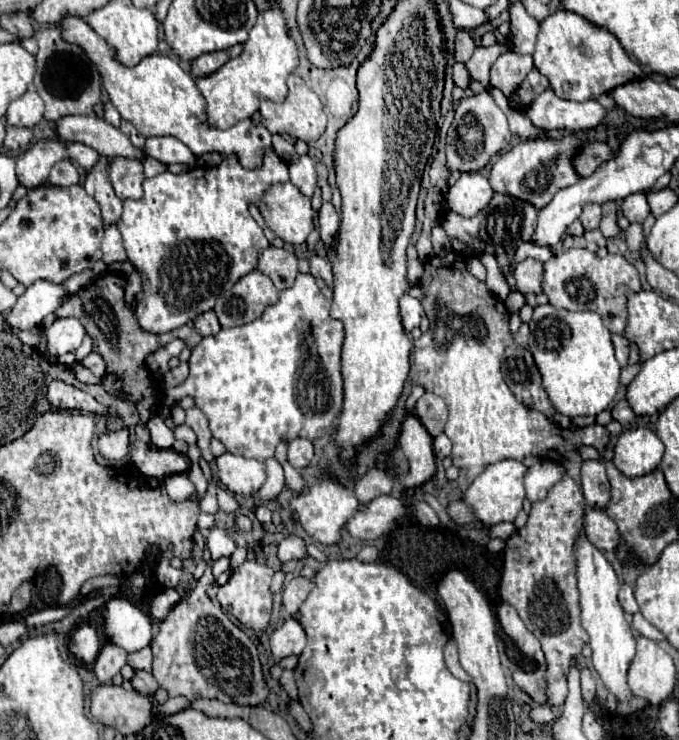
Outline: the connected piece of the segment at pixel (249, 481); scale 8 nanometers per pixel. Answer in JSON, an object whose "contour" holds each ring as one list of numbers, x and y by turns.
{"contour":[[225,453,217,457,219,483,235,495,253,497,267,479,267,467,263,461,247,459,241,455]]}

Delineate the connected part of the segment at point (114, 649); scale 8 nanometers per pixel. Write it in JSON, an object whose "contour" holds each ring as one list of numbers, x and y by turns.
{"contour":[[105,645,101,649,101,653,97,655,97,661,95,661,95,675,99,679,99,683,107,685,111,683,111,679,121,671,121,667,127,663,127,651,117,647,117,645]]}

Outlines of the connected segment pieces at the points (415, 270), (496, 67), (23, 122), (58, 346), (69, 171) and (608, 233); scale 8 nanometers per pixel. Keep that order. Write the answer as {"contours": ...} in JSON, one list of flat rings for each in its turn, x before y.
{"contours":[[[411,259,411,261,409,261,407,281,415,285,415,283,421,279,421,275,423,275,423,261,419,261,419,259]],[[507,51,499,55,499,59,491,65,491,87,497,87,505,97,511,97,531,69,531,55,517,55,513,51]],[[27,91,7,109,7,123,15,127,35,127,43,117,43,103,35,91]],[[75,317,57,319,47,329,47,351,53,357,75,351,81,345,83,337,85,337,85,329,79,319,75,319]],[[59,161,53,165,49,173,49,183,59,185,59,187,71,187,79,183,79,173,71,161]],[[607,201,607,203,603,203,603,219,601,219,599,229,601,229,601,233,603,233,605,237,613,237,613,235,619,231,615,211,617,211,615,201]]]}

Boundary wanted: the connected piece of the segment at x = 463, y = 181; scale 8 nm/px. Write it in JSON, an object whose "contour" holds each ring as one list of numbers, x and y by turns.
{"contour":[[461,173,459,181,447,191,447,205,463,217,473,217,489,205,493,193,487,177,481,173]]}

